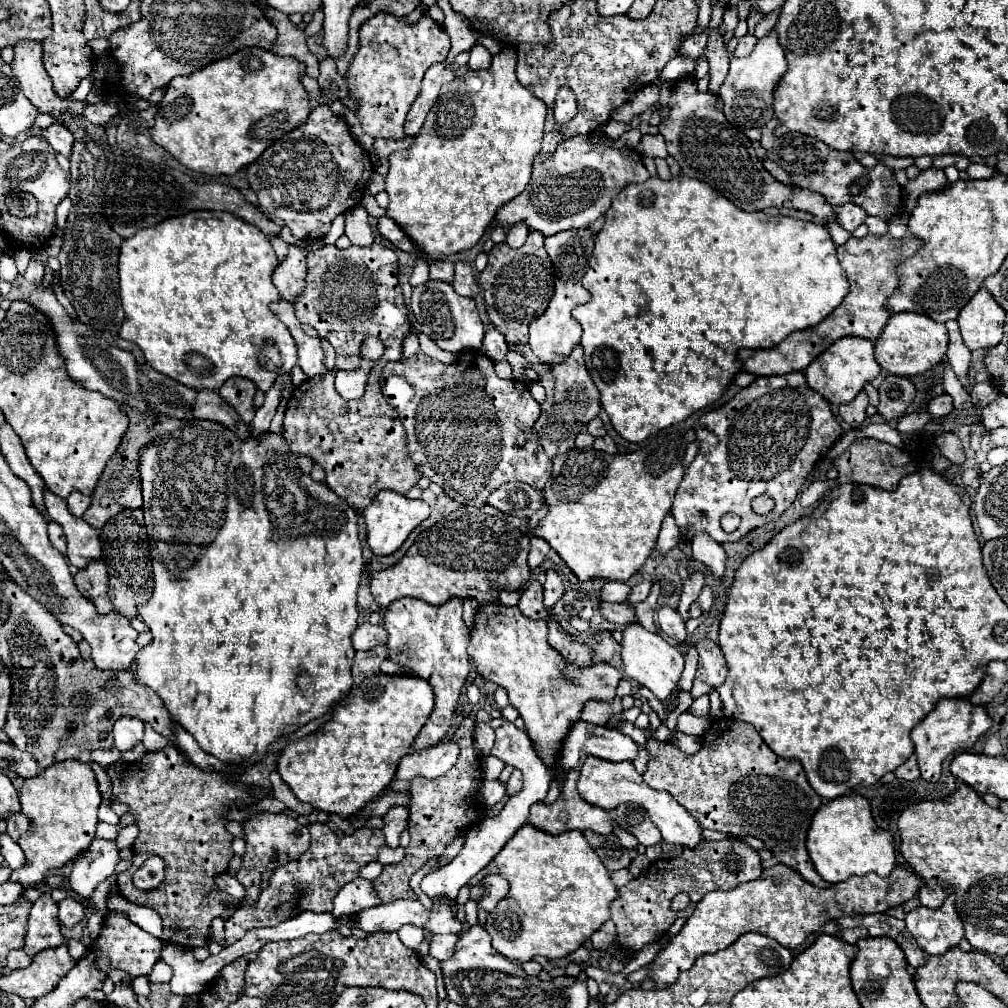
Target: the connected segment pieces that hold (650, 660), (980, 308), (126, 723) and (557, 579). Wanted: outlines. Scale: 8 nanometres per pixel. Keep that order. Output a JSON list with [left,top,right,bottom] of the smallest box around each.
[[621,621,685,701],[957,287,1005,351],[113,717,143,751],[543,569,563,611]]

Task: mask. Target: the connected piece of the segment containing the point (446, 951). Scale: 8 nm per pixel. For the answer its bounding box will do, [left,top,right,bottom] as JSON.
[429,935,459,961]

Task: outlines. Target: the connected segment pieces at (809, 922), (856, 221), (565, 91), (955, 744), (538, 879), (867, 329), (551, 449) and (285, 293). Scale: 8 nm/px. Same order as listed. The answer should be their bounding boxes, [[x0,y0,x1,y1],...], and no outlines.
[[641,863,925,987],[837,203,867,231],[554,87,577,131],[911,697,993,783],[483,823,617,963],[739,235,921,377],[531,345,599,459],[273,245,305,303]]

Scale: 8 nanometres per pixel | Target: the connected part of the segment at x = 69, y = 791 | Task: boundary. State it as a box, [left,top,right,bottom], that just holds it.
[11,759,101,887]

